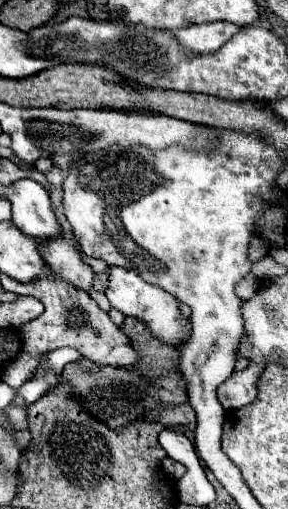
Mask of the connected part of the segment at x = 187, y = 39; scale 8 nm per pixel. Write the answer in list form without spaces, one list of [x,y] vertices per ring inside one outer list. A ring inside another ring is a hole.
[[[215,21],[215,23],[201,23],[191,25],[187,29],[175,31],[179,43],[183,43],[193,53],[213,53],[223,43],[227,43],[235,33],[239,31],[239,25],[227,23],[227,21]]]

